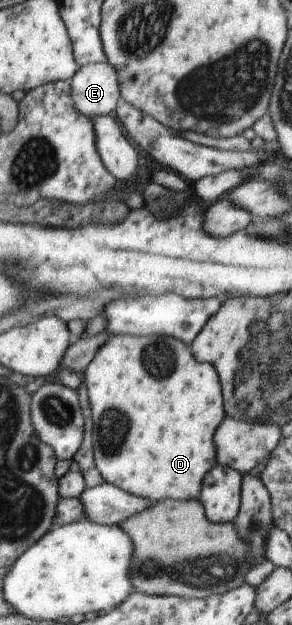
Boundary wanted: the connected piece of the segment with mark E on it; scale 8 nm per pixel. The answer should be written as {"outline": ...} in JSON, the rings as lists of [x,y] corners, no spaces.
{"outline":[[[109,62],[80,66],[70,79],[70,89],[75,109],[90,120],[93,117],[114,115],[121,99],[116,69]]]}

